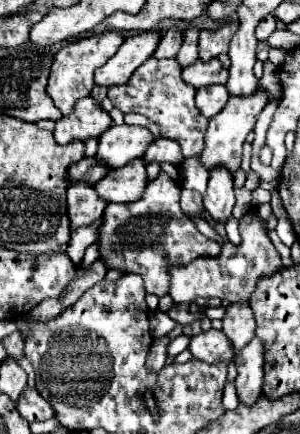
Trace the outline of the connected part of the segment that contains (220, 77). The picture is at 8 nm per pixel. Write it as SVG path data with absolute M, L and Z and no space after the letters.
M214 58L210 62L196 60L194 64L190 64L182 70L182 78L186 80L186 84L190 84L194 88L212 86L212 84L226 84L228 70L222 68L218 58Z

